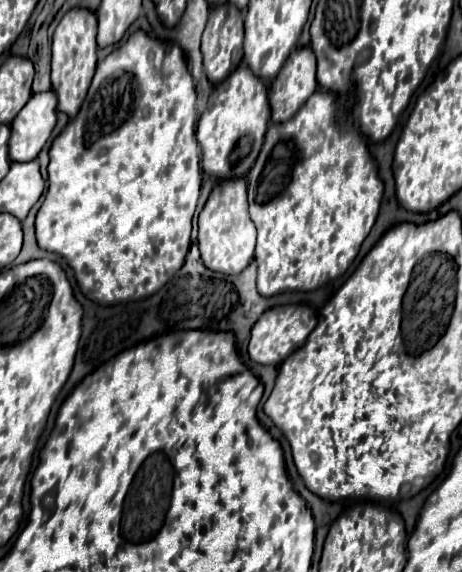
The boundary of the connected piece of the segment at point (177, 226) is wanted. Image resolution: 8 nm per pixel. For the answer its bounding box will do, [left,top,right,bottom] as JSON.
[35,30,201,304]

